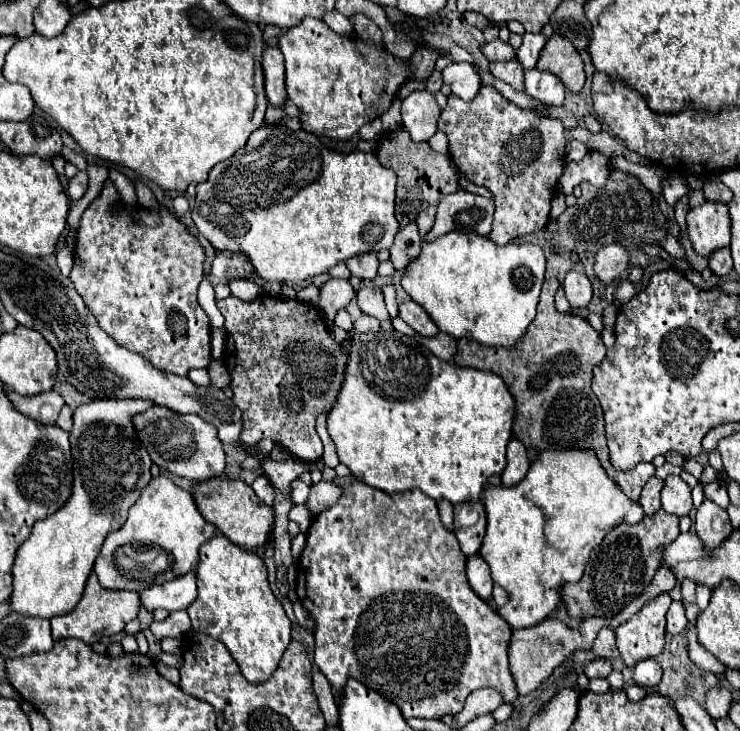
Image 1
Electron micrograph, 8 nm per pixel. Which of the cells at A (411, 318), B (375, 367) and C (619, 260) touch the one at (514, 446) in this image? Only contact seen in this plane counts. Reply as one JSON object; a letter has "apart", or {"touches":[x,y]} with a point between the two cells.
{"A":"apart","B":{"touches":[505,454]},"C":"apart"}

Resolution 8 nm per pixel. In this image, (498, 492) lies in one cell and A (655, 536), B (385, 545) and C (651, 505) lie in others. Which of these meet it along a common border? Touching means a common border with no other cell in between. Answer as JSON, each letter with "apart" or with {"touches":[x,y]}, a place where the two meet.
{"A":{"touches":[590,553]},"B":{"touches":[504,619]},"C":{"touches":[642,507]}}

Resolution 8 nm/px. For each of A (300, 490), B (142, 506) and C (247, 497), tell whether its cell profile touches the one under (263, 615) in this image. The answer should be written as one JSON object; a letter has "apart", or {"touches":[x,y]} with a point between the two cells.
{"A":"apart","B":{"touches":[200,547]},"C":{"touches":[237,544]}}

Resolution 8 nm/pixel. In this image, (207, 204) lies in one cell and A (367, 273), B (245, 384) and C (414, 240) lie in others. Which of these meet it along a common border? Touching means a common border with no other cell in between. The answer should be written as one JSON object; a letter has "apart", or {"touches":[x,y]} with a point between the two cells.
{"A":{"touches":[359,254]},"B":{"touches":[272,293]},"C":{"touches":[394,238]}}

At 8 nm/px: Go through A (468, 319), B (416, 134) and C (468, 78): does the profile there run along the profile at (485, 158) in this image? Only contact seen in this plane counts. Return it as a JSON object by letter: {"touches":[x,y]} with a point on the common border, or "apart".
{"A":{"touches":[500,244]},"B":{"touches":[438,119]},"C":{"touches":[466,100]}}

